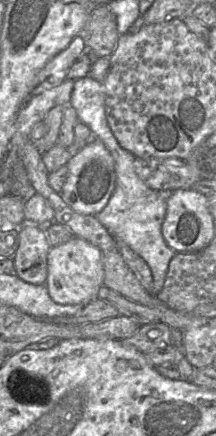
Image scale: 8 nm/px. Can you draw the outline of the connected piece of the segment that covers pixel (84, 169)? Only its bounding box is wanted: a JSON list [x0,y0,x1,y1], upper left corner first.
[61,138,116,215]

